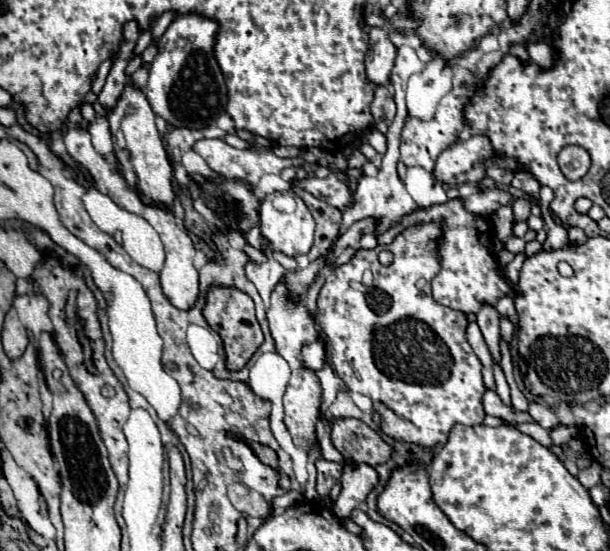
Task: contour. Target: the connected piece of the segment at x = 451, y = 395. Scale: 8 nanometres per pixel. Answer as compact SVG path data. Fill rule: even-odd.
M421 224L421 226L415 226L415 228L409 228L405 230L403 234L399 234L391 244L379 244L377 248L373 250L357 250L353 254L353 258L347 262L347 264L341 264L337 266L325 280L321 292L319 292L319 300L317 300L317 306L319 306L319 324L321 324L321 334L325 336L327 340L327 348L329 348L329 354L331 354L331 364L333 368L337 370L337 374L341 376L341 380L347 384L347 388L351 392L361 392L365 396L371 396L373 400L381 400L383 404L387 404L397 416L409 420L417 430L419 430L419 436L421 436L421 446L435 446L435 444L445 444L447 442L447 436L451 432L451 428L455 424L481 424L483 422L483 404L481 404L481 396L483 396L483 390L485 390L485 384L483 384L483 378L481 378L481 362L477 358L477 354L471 350L467 338L465 338L465 326L467 326L467 314L461 312L461 310L453 310L449 306L443 306L439 304L433 296L431 296L431 278L439 272L439 262L437 262L437 239L443 234L443 229L439 228L439 224ZM381 250L389 250L393 254L393 262L389 266L383 266L379 262L379 252ZM365 270L371 270L373 272L373 286L367 288L363 282L361 282L361 276Z

